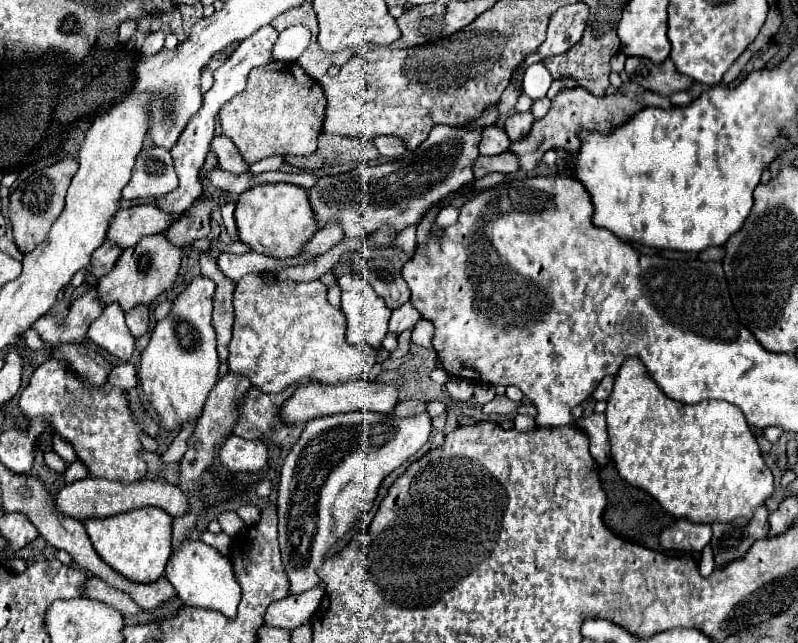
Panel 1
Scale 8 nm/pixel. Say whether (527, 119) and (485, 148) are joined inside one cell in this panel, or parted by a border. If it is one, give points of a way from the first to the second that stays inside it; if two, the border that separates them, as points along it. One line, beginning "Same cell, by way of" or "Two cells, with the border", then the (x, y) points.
Two cells, with the border (500, 124), (502, 128), (504, 128), (505, 133), (509, 136), (509, 139), (512, 142)

